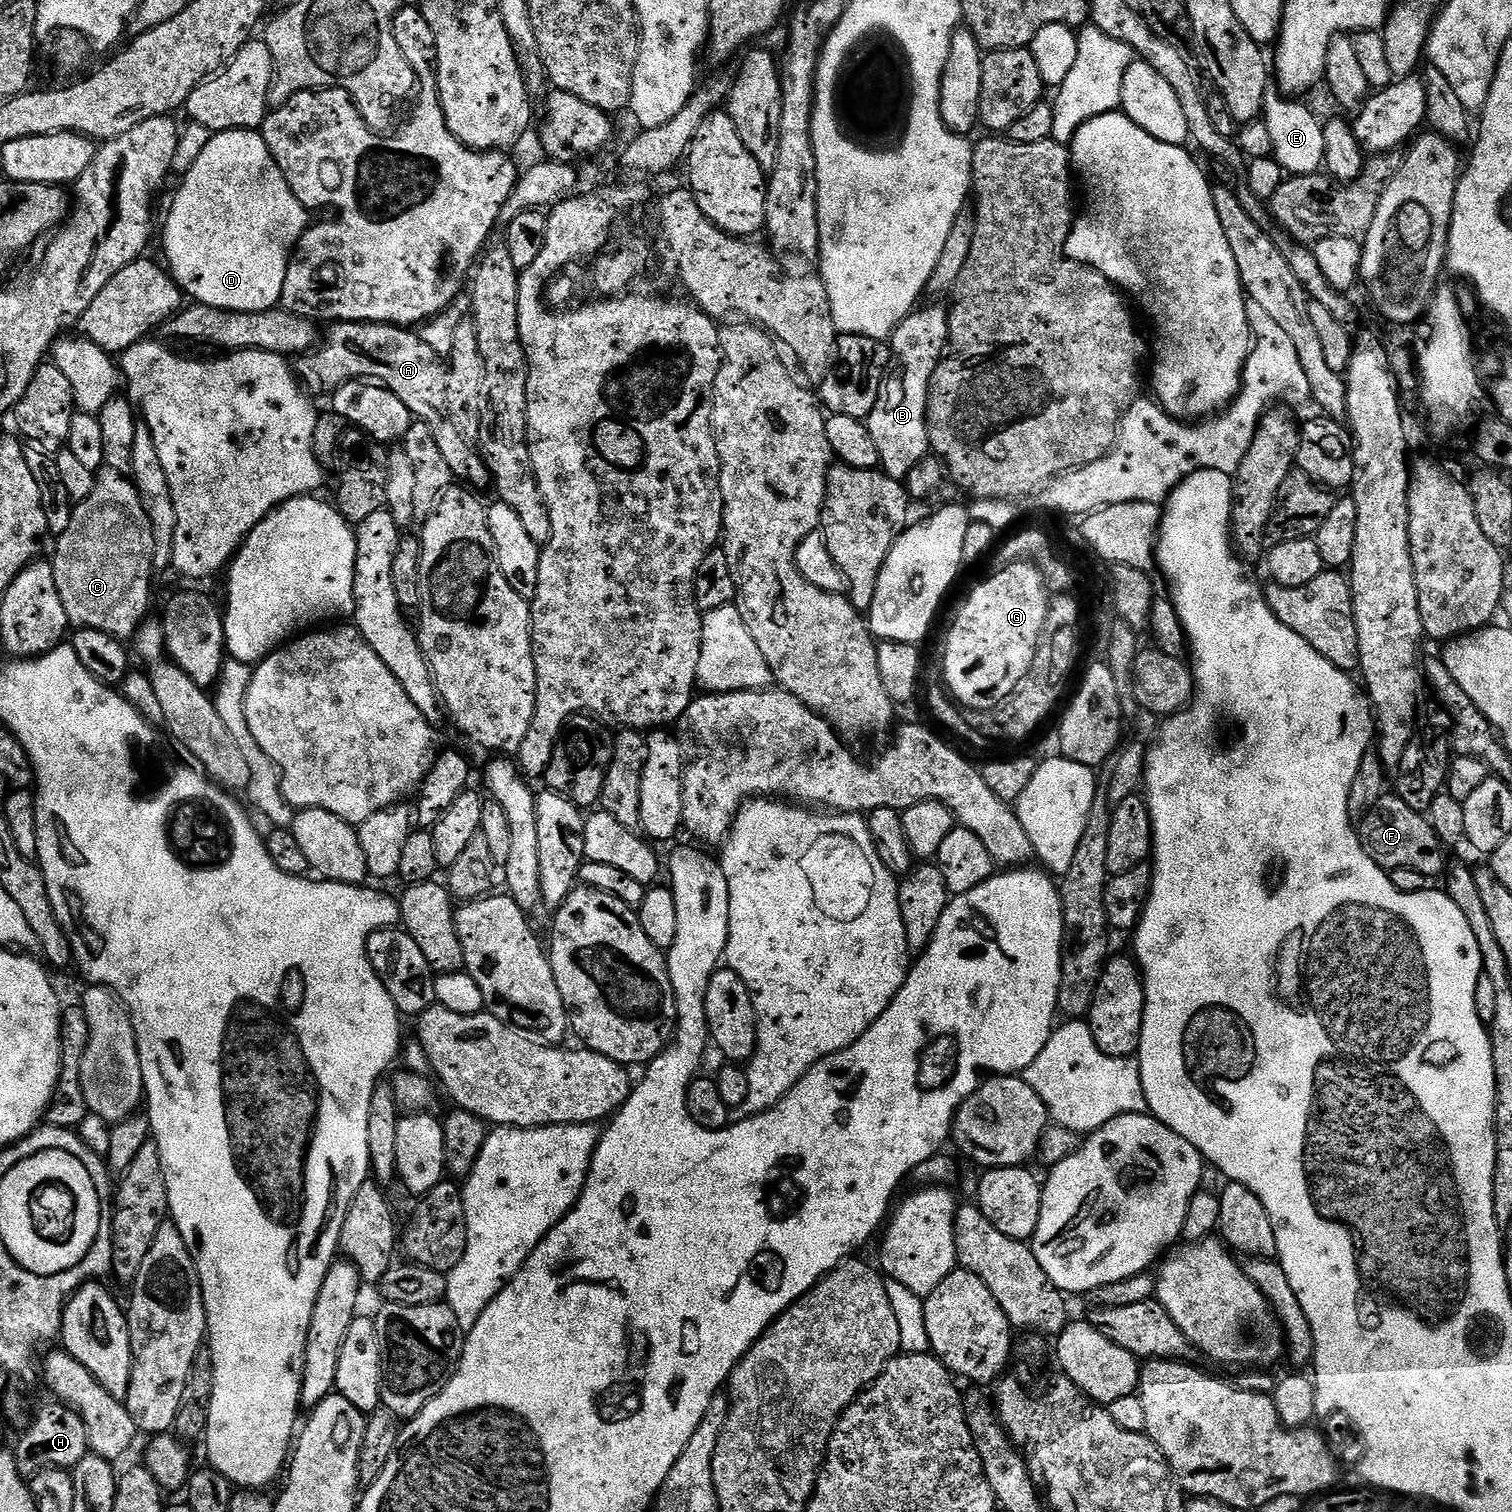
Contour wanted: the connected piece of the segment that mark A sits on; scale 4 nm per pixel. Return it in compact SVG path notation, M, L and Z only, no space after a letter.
M333 323L328 332L328 337L323 337L322 343L315 350L299 357L295 361L294 371L303 387L309 393L324 391L331 394L351 380L367 380L379 382L383 387L390 389L412 412L413 417L419 423L430 426L434 430L434 442L438 442L438 450L442 450L446 463L450 465L453 477L461 485L469 489L489 487L492 484L492 475L488 473L488 467L484 464L484 457L454 426L454 422L448 417L448 403L446 402L446 378L448 370L445 361L423 340L415 336L415 331L395 324L341 324Z

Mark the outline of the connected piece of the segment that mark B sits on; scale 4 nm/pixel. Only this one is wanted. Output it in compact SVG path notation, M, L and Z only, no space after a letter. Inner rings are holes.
M932 302L929 308L917 307L893 330L890 337L890 363L885 375L878 402L874 402L874 410L867 418L867 426L874 438L874 446L878 446L880 468L891 480L907 481L910 470L918 466L930 454L928 443L928 391L930 382L936 373L936 367L948 344L948 308L943 303Z

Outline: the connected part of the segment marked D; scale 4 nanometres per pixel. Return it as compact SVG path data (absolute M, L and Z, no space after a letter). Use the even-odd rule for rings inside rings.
M239 128L229 132L215 133L210 142L206 142L206 150L198 157L198 162L190 166L188 172L183 173L180 189L176 192L176 197L172 200L172 209L168 212L168 221L164 224L164 256L168 259L166 263L167 271L173 280L180 285L185 293L192 295L191 299L197 304L205 304L211 308L221 308L231 312L269 312L270 309L277 307L282 298L282 286L286 282L286 270L292 260L292 251L296 248L296 243L302 238L302 234L310 226L309 209L298 202L294 190L290 190L290 182L278 170L278 162L270 154L266 146L263 135L259 131L251 128Z

